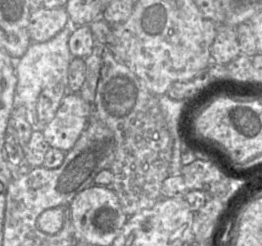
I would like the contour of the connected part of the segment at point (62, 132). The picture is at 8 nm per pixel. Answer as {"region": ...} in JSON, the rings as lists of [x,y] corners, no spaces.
{"region":[[[78,93],[65,96],[54,116],[41,132],[51,148],[67,152],[70,150],[89,120],[89,106]]]}

